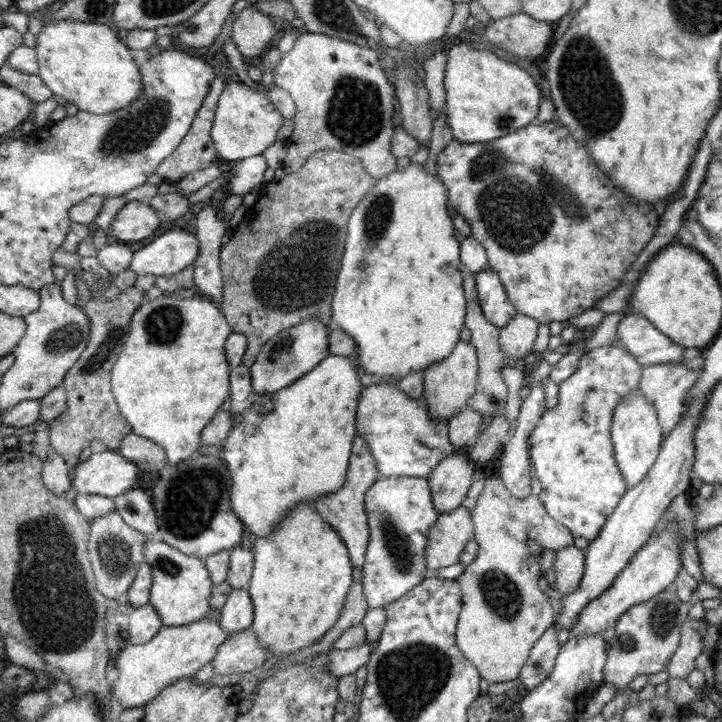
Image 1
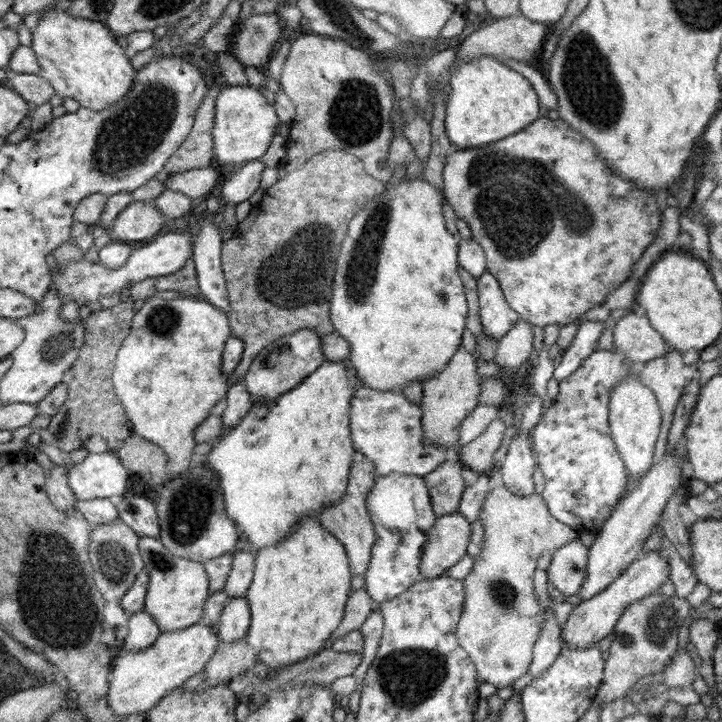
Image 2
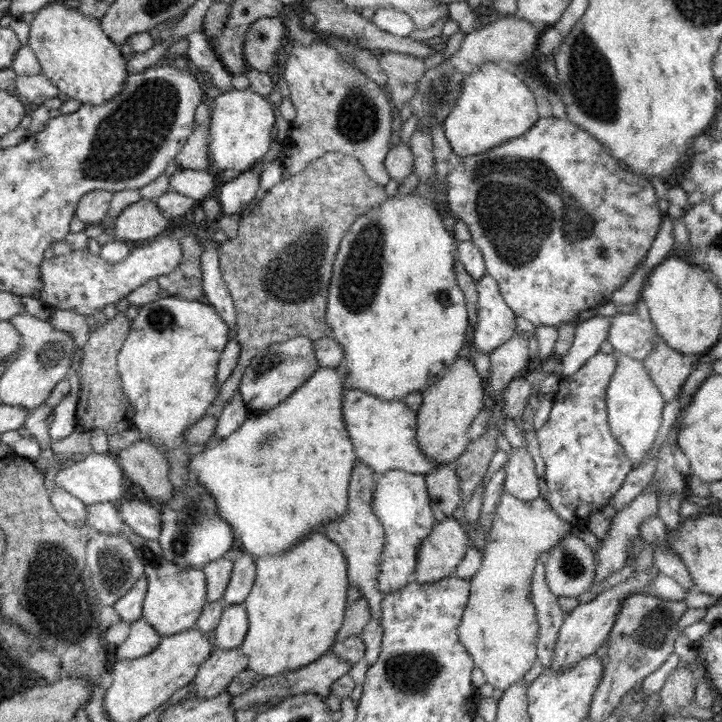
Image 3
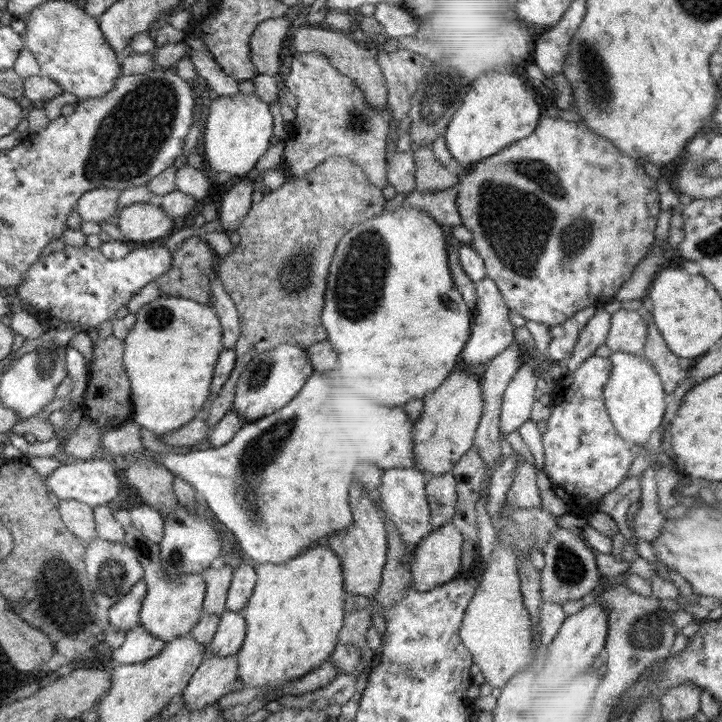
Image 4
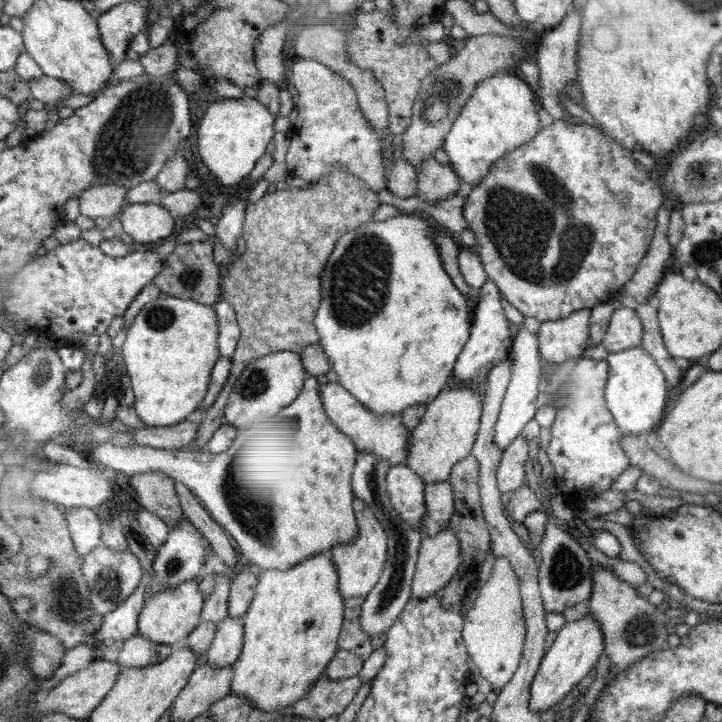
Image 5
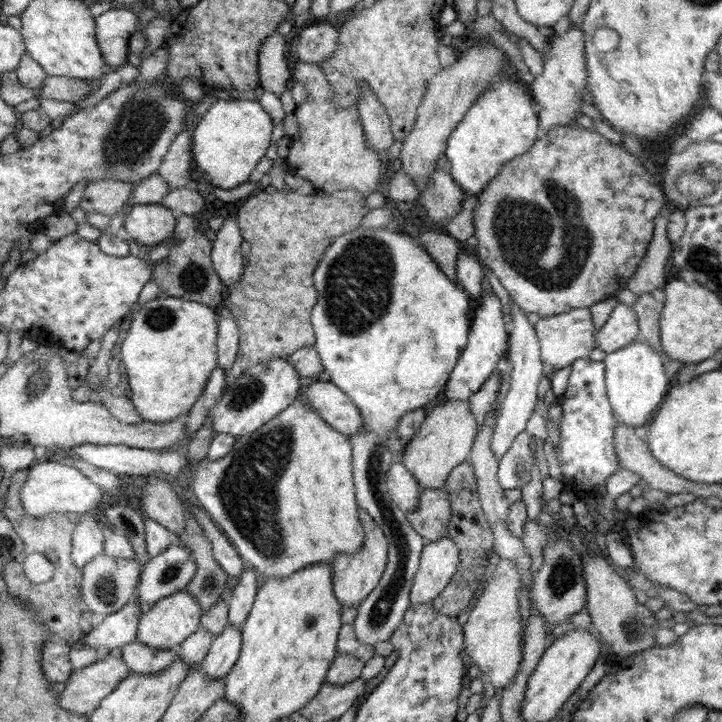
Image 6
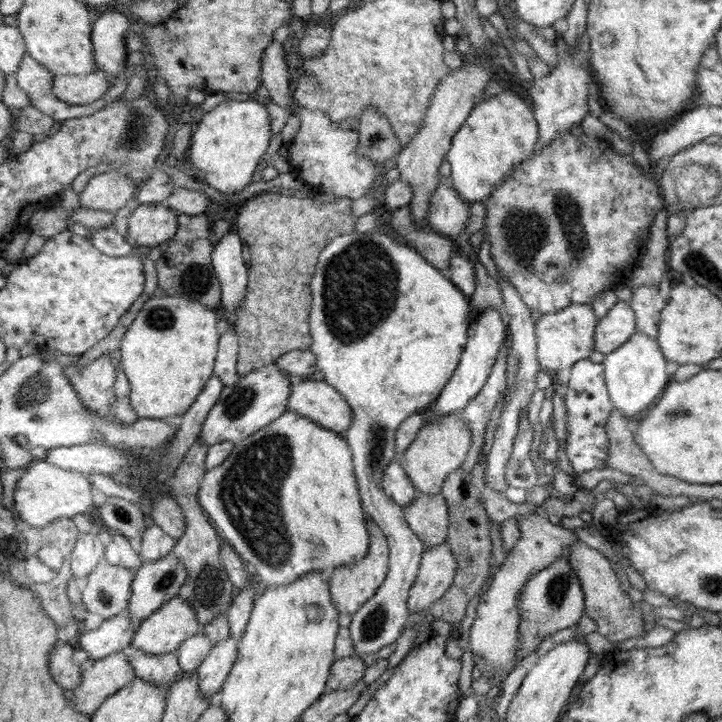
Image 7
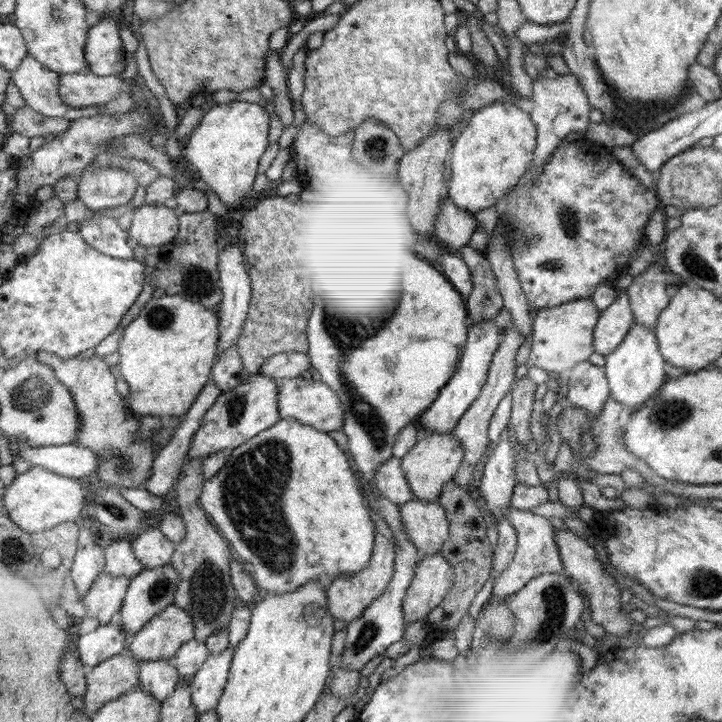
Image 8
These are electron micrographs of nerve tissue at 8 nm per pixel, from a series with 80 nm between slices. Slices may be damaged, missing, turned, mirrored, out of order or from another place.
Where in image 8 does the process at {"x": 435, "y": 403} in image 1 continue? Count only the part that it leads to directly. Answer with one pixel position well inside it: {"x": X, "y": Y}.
{"x": 437, "y": 457}

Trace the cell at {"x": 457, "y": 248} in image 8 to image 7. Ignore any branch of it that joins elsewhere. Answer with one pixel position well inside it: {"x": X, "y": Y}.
{"x": 449, "y": 215}

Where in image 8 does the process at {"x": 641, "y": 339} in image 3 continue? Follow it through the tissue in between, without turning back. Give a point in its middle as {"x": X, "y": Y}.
{"x": 614, "y": 322}

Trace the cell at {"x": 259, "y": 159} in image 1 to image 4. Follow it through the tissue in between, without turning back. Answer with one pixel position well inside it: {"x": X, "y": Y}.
{"x": 236, "y": 204}

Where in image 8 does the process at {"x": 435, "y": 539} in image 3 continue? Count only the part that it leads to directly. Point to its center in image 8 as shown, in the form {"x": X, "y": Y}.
{"x": 433, "y": 580}

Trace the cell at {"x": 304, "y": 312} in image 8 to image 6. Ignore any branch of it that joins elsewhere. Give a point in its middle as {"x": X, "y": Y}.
{"x": 289, "y": 232}

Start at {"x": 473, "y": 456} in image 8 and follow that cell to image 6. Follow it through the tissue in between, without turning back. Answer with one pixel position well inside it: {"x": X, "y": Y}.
{"x": 481, "y": 404}

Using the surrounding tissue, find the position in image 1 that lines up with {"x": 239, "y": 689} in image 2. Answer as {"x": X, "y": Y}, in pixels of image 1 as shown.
{"x": 239, "y": 689}

